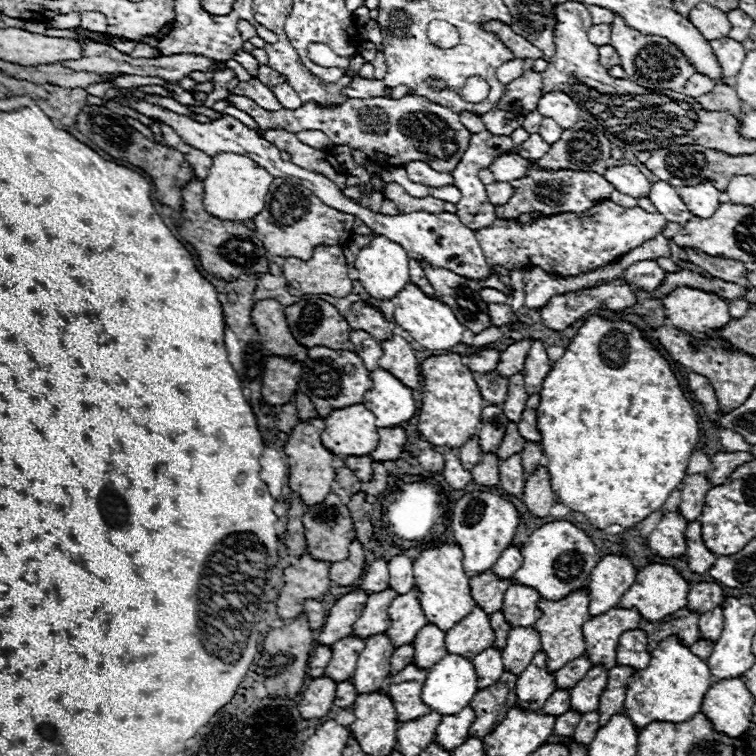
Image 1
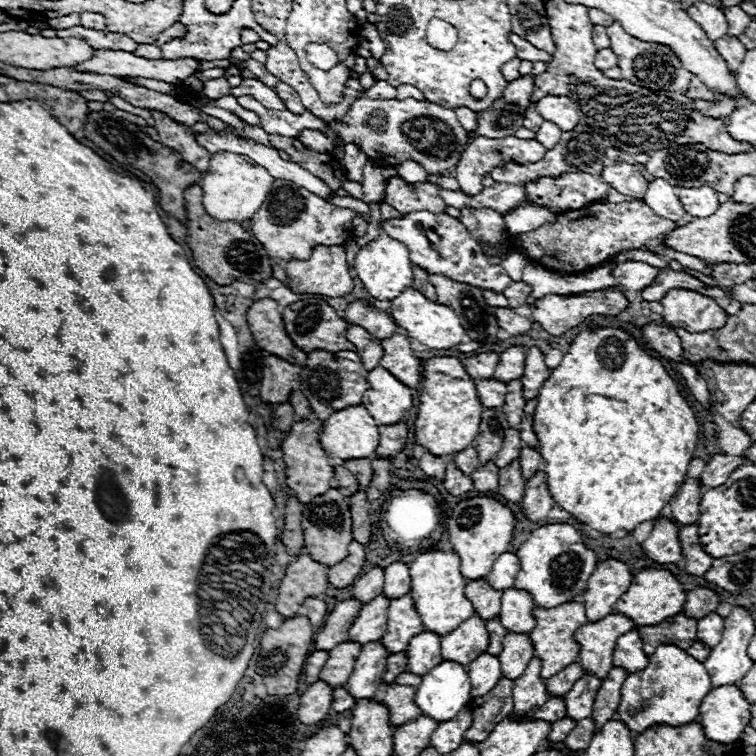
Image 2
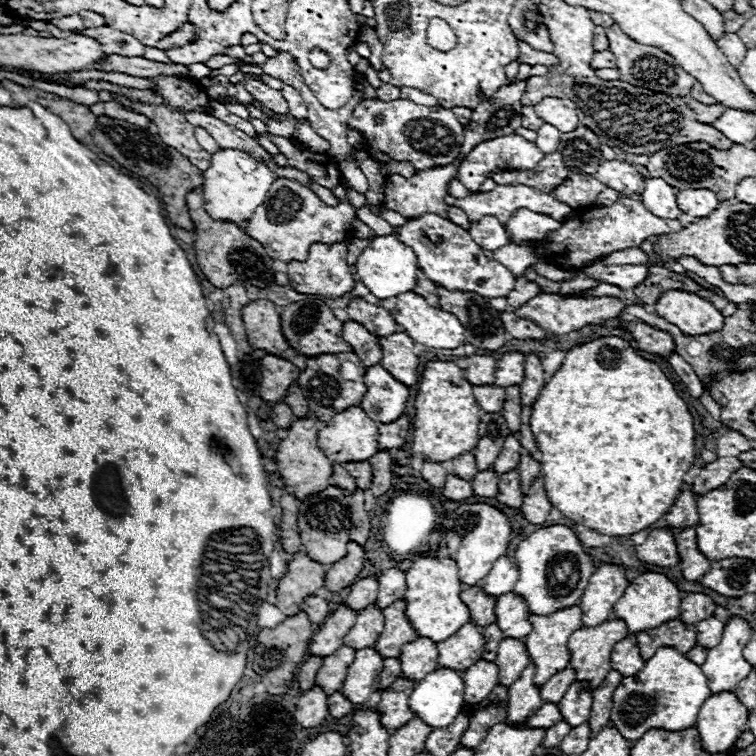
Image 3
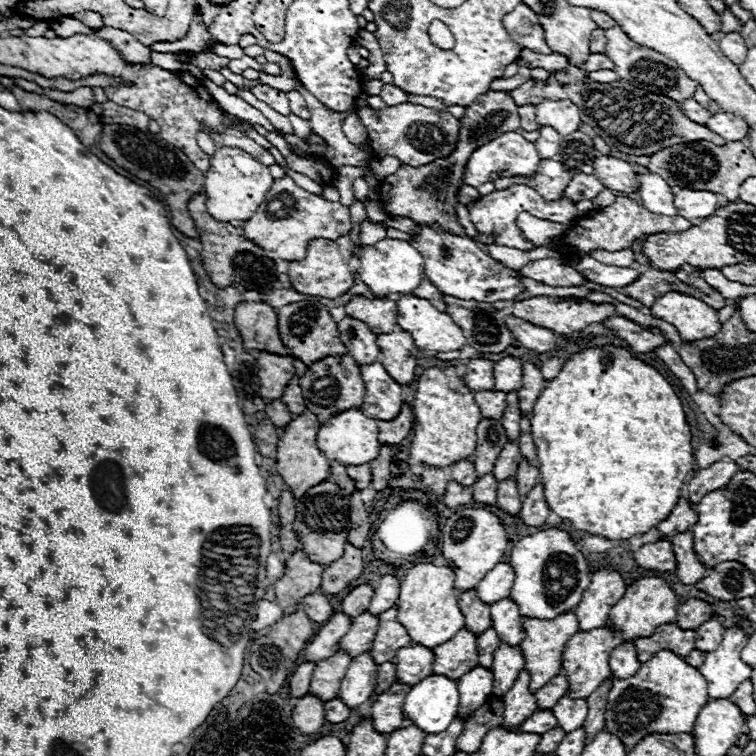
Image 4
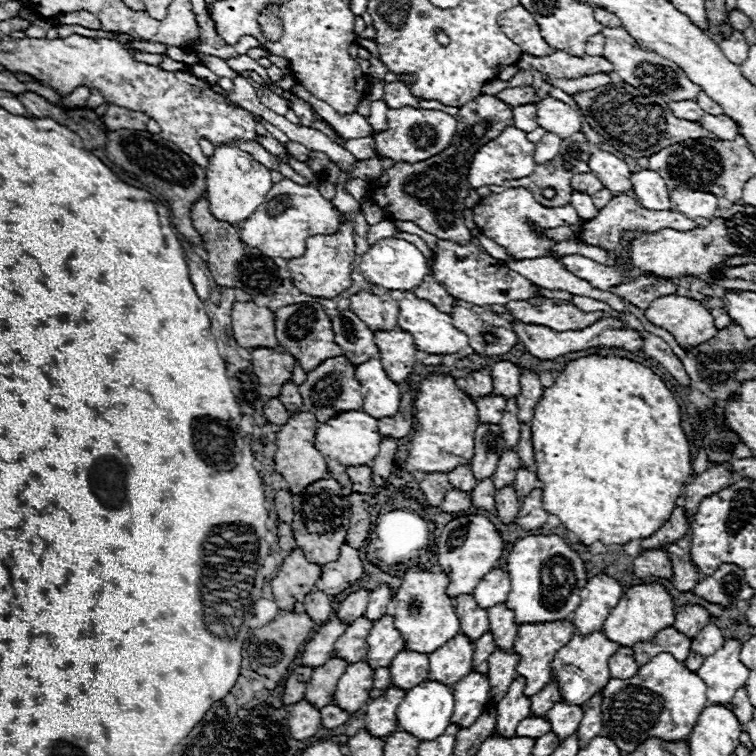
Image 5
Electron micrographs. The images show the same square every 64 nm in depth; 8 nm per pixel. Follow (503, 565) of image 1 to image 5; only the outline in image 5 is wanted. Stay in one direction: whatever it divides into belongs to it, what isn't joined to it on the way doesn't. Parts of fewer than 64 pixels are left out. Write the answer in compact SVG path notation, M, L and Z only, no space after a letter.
M494 568L492 572L488 572L478 582L478 588L472 592L474 600L478 602L478 606L492 608L492 606L504 602L508 592L510 592L510 580L508 578L510 576L508 576L506 568Z

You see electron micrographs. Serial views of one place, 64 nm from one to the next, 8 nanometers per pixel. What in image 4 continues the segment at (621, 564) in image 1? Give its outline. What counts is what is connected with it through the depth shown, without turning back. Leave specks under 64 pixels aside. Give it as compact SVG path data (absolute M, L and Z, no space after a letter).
M598 570L592 574L590 586L582 592L582 600L574 610L580 630L594 630L608 622L612 606L624 596L626 582L616 570Z

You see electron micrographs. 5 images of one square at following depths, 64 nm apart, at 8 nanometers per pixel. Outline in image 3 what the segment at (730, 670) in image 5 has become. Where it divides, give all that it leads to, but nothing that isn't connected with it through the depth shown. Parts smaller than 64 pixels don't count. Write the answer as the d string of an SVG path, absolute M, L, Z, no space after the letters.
M734 616L724 626L722 642L708 652L706 662L702 664L702 672L708 676L708 684L712 692L720 690L734 690L740 680L744 680L752 664L744 660L742 650L752 636L752 628L748 620Z

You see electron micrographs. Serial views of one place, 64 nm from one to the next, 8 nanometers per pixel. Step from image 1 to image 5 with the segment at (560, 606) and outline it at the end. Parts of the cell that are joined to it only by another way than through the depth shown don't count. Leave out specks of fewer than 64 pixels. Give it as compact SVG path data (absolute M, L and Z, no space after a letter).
M556 620L554 624L522 624L518 628L518 638L512 650L520 654L516 672L520 676L526 676L526 690L524 690L526 696L534 696L538 690L542 690L552 680L550 662L554 660L558 650L570 642L572 636L574 636L574 624L570 620L562 620L562 622Z

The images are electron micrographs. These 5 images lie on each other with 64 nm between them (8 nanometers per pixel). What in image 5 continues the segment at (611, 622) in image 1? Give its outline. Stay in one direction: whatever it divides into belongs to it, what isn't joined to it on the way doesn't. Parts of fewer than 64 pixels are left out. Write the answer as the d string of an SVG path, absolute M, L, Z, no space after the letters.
M592 632L590 636L574 636L554 658L552 662L552 674L558 680L560 693L563 700L570 704L584 704L590 696L594 696L598 690L602 690L608 680L608 658L618 650L620 644L614 644L612 640L606 640L602 632Z

